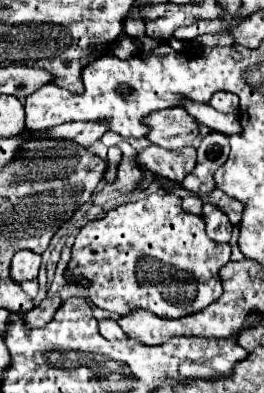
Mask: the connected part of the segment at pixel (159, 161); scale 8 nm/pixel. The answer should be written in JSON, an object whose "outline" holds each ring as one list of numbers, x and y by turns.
{"outline":[[151,144,137,156,137,164,147,166,157,176,181,182,195,166,195,148,183,148,179,152,171,152]]}

